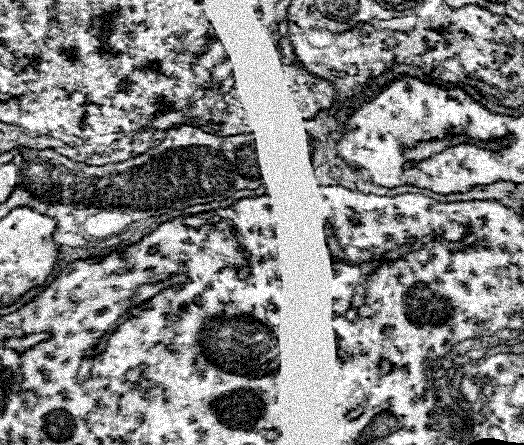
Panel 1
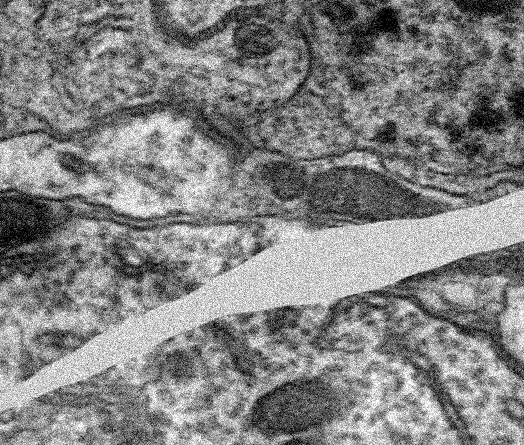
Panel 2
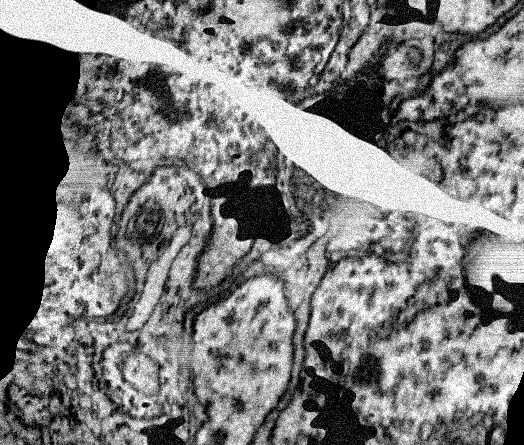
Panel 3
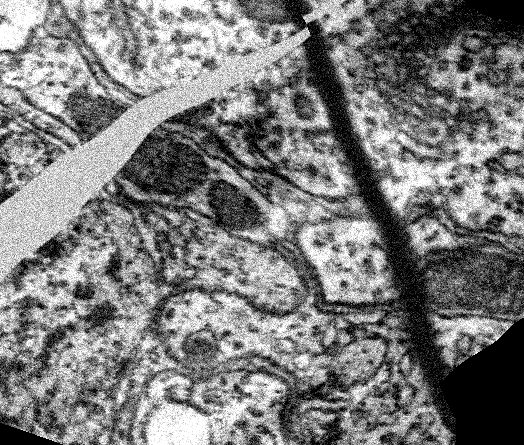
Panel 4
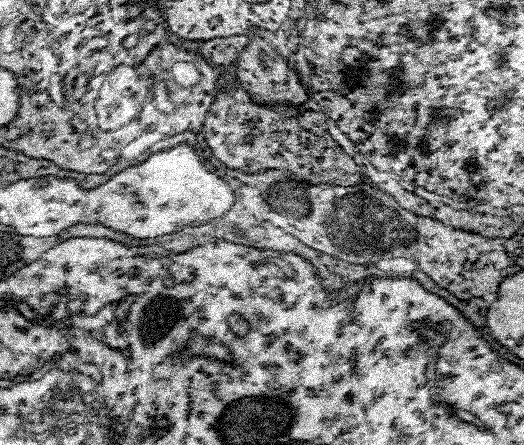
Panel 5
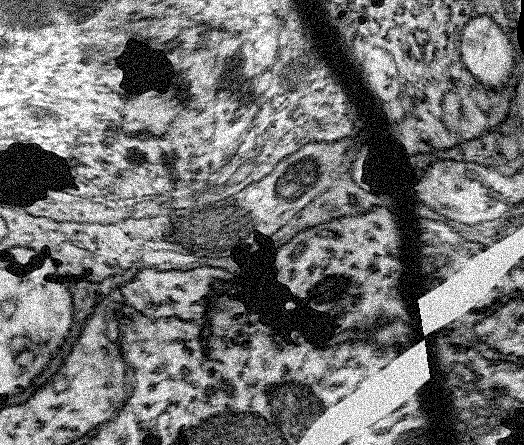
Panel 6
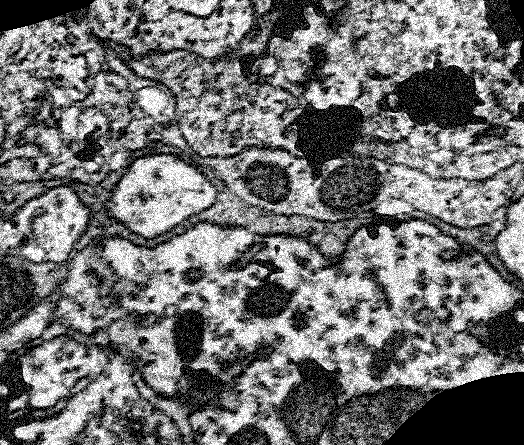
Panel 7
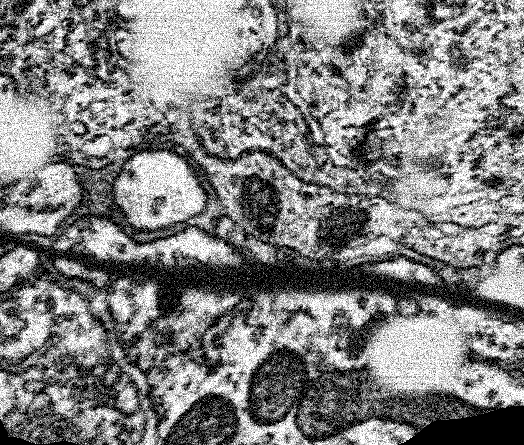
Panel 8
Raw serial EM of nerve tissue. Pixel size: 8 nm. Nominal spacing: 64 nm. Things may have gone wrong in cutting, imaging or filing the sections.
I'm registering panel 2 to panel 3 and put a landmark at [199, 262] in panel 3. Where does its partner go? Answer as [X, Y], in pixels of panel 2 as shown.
[227, 102]

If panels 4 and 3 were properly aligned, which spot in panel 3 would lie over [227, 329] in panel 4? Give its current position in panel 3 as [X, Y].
[166, 241]

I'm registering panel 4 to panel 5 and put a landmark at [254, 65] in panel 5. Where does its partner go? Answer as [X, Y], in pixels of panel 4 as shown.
[216, 338]

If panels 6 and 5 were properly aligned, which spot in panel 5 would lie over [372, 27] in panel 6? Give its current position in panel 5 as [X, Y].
[130, 47]

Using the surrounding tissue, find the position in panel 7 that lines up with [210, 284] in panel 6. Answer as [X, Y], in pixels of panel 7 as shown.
[363, 248]

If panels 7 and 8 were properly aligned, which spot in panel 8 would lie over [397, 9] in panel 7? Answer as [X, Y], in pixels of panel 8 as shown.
[419, 41]

